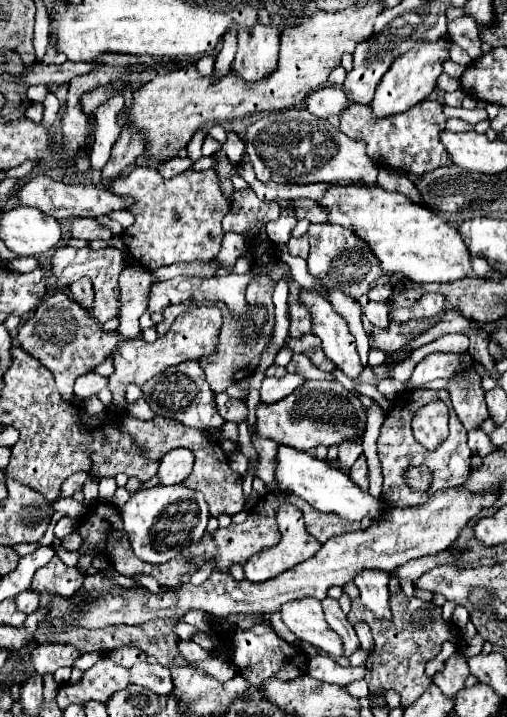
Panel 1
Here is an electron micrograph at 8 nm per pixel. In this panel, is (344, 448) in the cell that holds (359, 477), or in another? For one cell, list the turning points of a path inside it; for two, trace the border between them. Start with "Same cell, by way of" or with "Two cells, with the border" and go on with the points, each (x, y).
Two cells, with the border (349, 474), (351, 467), (355, 464), (355, 461), (357, 461), (357, 459), (363, 454)

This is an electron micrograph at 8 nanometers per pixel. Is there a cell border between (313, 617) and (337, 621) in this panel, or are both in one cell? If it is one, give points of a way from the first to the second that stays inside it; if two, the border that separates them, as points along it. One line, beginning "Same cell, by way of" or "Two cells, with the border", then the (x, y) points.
Two cells, with the border (320, 600), (326, 622), (343, 640), (343, 656)

